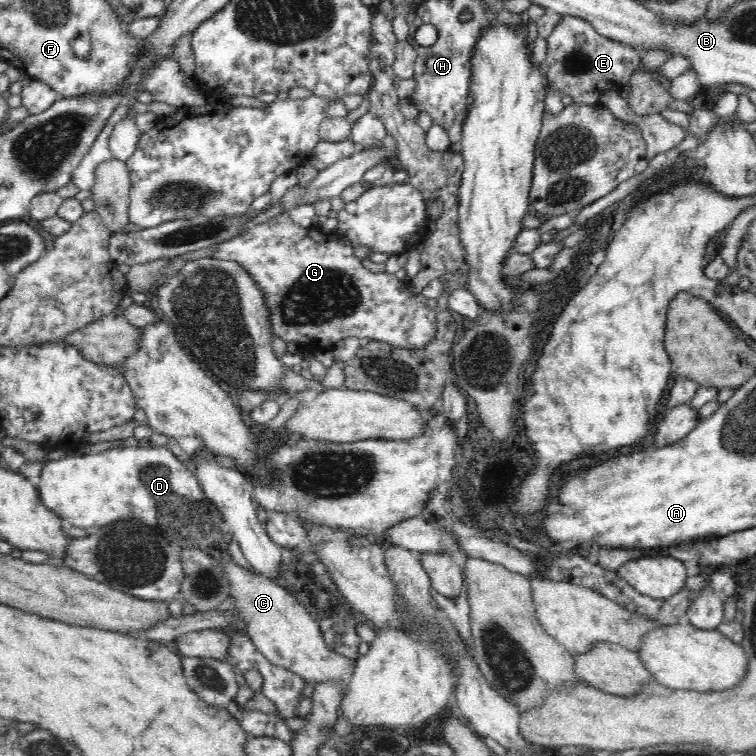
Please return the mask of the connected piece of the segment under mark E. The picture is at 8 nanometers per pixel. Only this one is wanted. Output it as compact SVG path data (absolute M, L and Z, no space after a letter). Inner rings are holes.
M565 15L559 22L547 38L546 58L539 67L551 85L551 87L548 87L545 96L546 111L558 114L558 112L562 112L562 108L567 101L593 105L599 102L600 96L605 92L614 89L620 92L624 86L631 83L633 72L641 63L640 56L636 54L633 48L602 36L599 32L596 32L596 29L587 20Z

